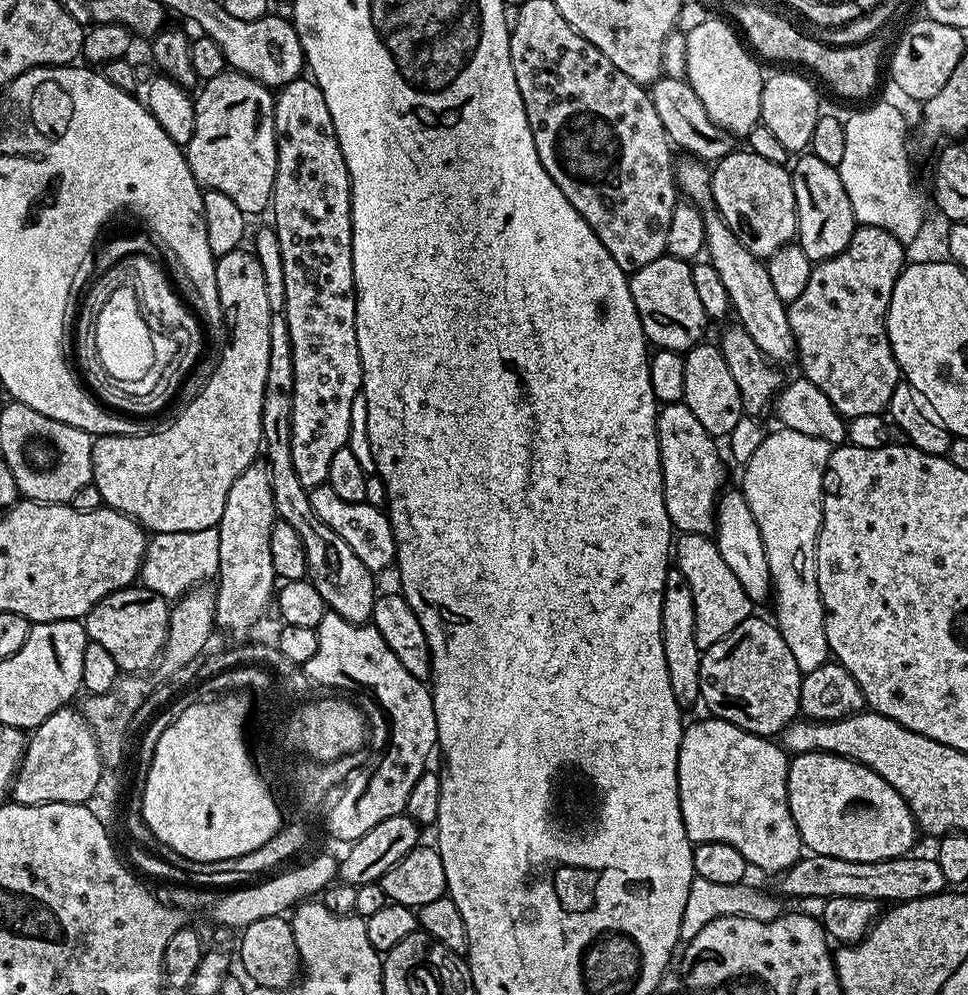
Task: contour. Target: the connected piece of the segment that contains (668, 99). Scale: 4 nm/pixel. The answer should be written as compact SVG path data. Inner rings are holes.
M662 76L651 85L649 96L654 102L654 108L658 113L658 118L662 120L662 126L669 140L677 149L686 150L687 155L702 162L718 161L735 149L735 137L710 119L701 99L689 86L687 79Z

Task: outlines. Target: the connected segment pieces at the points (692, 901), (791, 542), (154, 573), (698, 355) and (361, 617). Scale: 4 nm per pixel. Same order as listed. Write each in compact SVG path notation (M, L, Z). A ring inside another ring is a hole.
M693 877L689 881L687 890L686 907L683 910L682 922L679 926L679 934L683 943L692 941L696 935L719 917L752 917L756 921L774 921L778 917L790 913L800 913L804 917L823 919L826 900L817 897L794 898L785 897L776 899L752 886L751 883L734 883L733 885L715 885L705 879Z
M783 426L777 429L777 432L769 431L765 435L762 446L758 446L758 451L750 457L750 462L743 465L742 491L750 506L750 514L754 514L754 522L758 522L762 546L766 546L766 562L772 575L774 601L776 600L776 629L782 634L786 646L790 646L790 654L794 654L794 662L798 662L801 673L805 673L818 670L818 666L829 663L830 660L824 629L824 603L820 597L816 577L816 543L824 505L824 471L828 469L833 445L810 434L798 434L798 430L790 430Z
M214 527L155 533L146 546L138 580L143 587L154 590L154 594L175 602L193 588L207 585L217 573L218 527Z
M701 342L683 353L685 364L685 386L682 402L698 418L702 430L706 430L713 438L726 438L734 425L744 417L742 394L738 394L738 385L726 366L726 358L722 358L719 347L715 343Z
M266 224L250 240L251 251L256 253L262 266L262 278L266 278L266 299L270 302L270 366L266 370L266 390L262 394L262 456L270 474L270 490L274 494L277 517L285 520L302 538L308 567L306 579L322 594L328 611L346 618L348 622L366 624L371 621L374 602L378 595L377 577L362 561L358 554L346 546L346 541L338 538L310 506L309 489L298 482L294 470L294 454L290 454L292 437L292 411L294 410L294 354L290 346L290 330L284 317L286 298L286 278L282 270L282 246L278 246L275 227ZM253 239L253 240L252 240ZM252 240L252 244L251 244ZM268 459L268 460L267 460Z

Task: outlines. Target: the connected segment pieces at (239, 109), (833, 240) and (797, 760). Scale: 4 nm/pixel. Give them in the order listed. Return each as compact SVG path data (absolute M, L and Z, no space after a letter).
M226 70L218 74L218 78L203 81L202 87L195 93L194 103L196 106L194 134L186 146L186 155L190 170L200 183L201 189L234 198L238 210L242 210L249 218L255 218L259 212L267 213L272 202L274 178L278 170L278 146L274 122L276 98L273 89L246 74Z
M811 154L797 155L795 160L796 165L792 164L790 171L796 203L796 242L811 263L817 264L837 256L849 244L858 227L854 206L850 206L838 168Z
M802 752L791 757L788 765L788 805L790 814L794 818L794 826L798 826L798 834L809 853L830 858L846 858L846 862L882 862L890 858L909 855L915 849L912 847L916 844L916 836L918 837L916 819L912 817L912 811L902 798L902 794L898 794L898 790L894 790L894 786L890 786L890 782L886 782L878 774L874 774L874 770L862 766L857 760L837 756L835 752Z

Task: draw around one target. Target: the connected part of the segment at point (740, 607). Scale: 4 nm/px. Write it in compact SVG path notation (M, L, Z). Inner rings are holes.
M702 532L679 533L674 540L674 564L686 578L686 582L690 586L690 594L694 594L694 638L701 650L714 646L714 642L726 638L726 634L730 634L734 630L734 626L738 626L738 622L753 615L754 601L748 597L746 590L742 590L742 582L738 582L738 578L734 578L730 566L726 566L716 541L711 535Z

